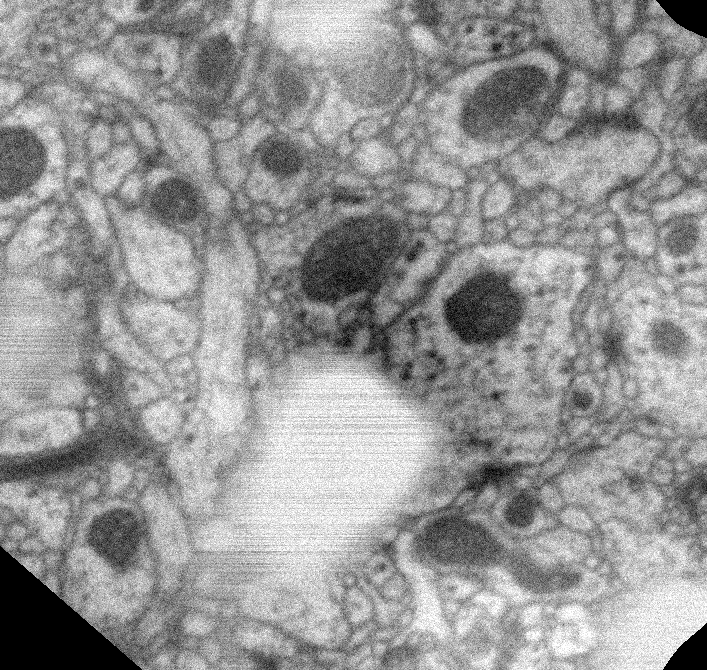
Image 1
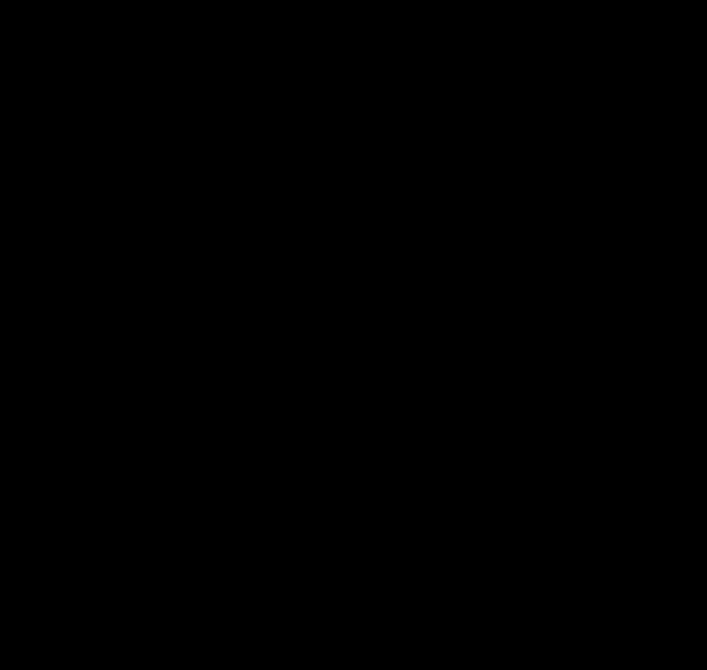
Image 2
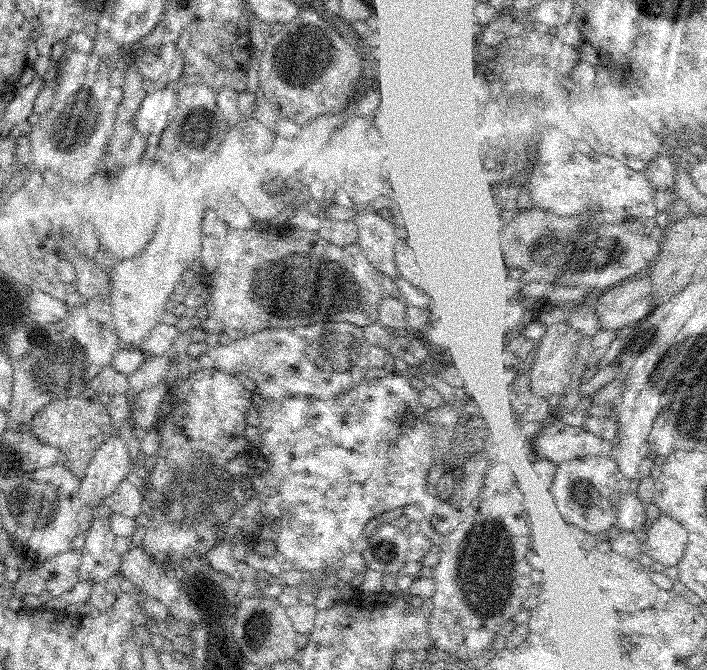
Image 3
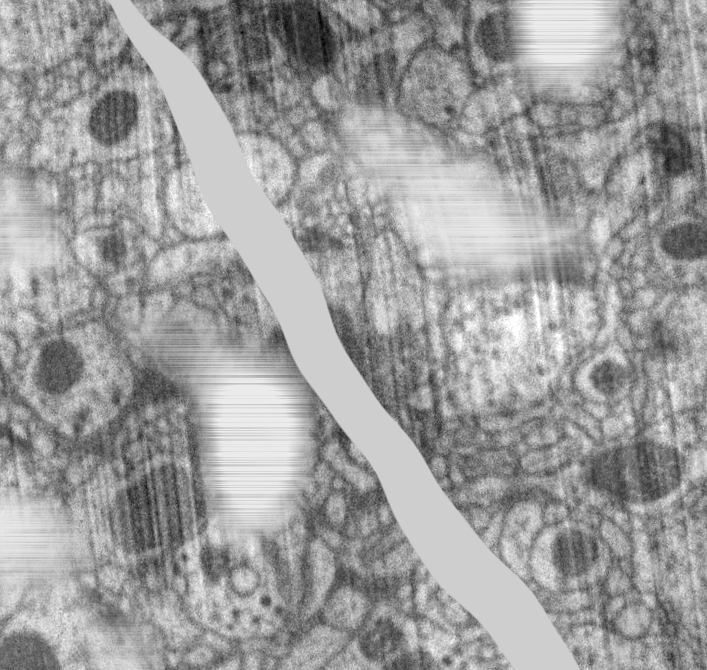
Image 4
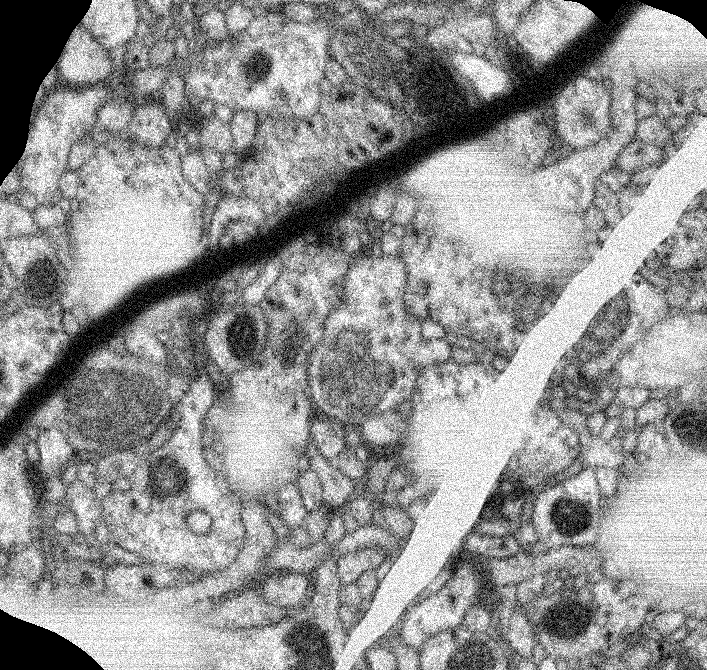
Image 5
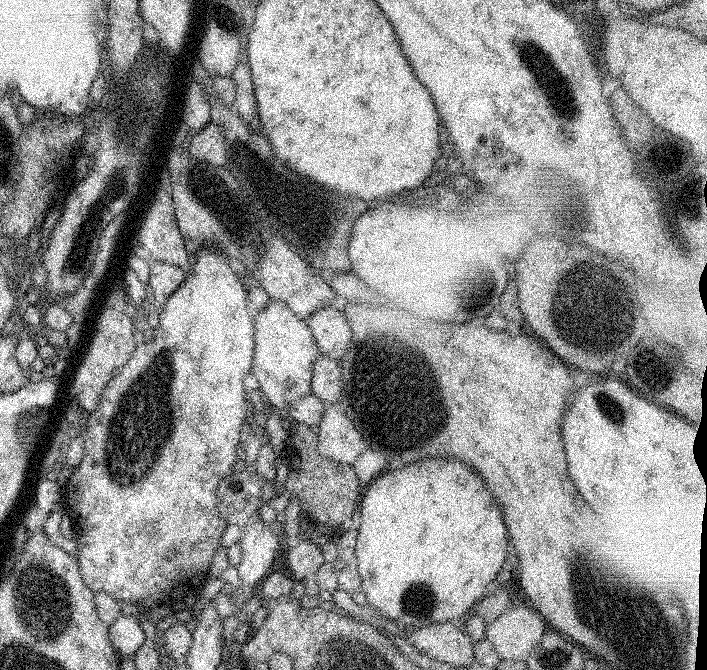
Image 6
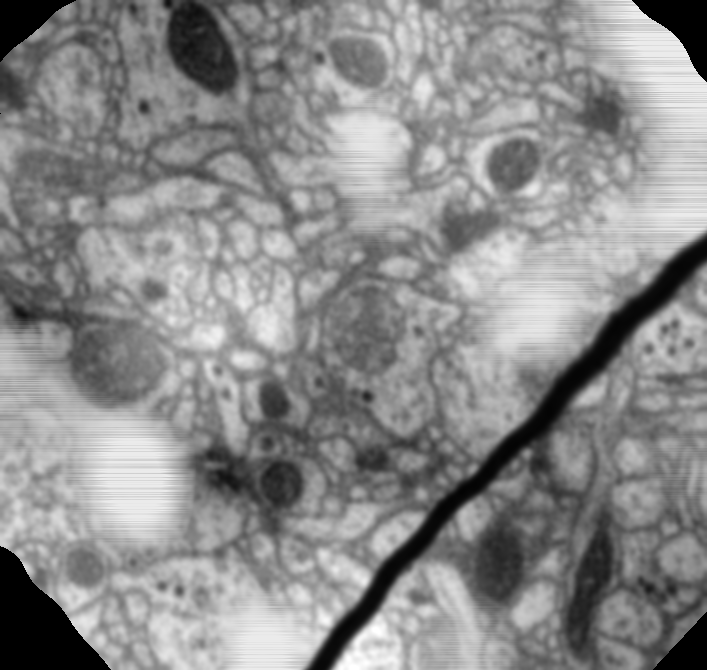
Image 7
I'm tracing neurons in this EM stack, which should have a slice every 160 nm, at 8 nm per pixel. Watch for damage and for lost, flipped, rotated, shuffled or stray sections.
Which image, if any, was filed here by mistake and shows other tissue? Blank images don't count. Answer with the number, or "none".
6

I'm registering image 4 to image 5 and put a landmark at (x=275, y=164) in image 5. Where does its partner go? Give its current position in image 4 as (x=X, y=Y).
(x=150, y=193)

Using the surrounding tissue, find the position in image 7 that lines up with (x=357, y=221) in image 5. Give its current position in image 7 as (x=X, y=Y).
(x=423, y=462)

